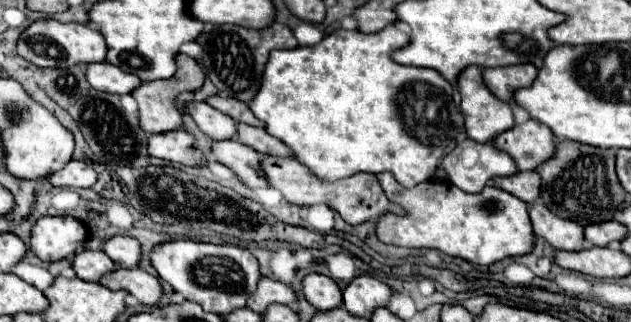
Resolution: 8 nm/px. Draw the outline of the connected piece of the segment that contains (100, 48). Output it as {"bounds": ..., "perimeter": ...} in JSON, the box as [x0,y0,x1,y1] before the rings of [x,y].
{"bounds":[18,18,106,68],"perimeter":[[[42,18],[22,30],[18,38],[18,56],[40,66],[40,68],[68,68],[72,64],[102,62],[106,58],[106,42],[100,32],[88,24],[62,24],[52,18]]]}

